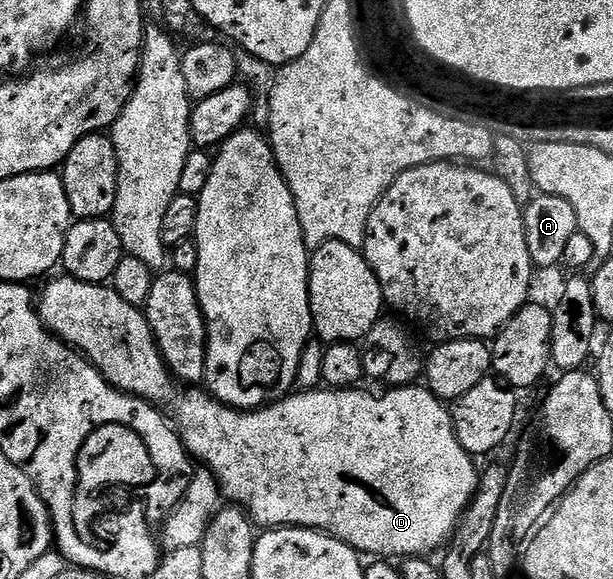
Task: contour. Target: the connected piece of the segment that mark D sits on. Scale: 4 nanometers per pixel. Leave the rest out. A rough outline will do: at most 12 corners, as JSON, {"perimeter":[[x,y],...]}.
{"perimeter":[[52,277],[44,326],[171,406],[256,527],[431,556],[479,487],[426,385],[235,410],[183,390],[146,313]]}

